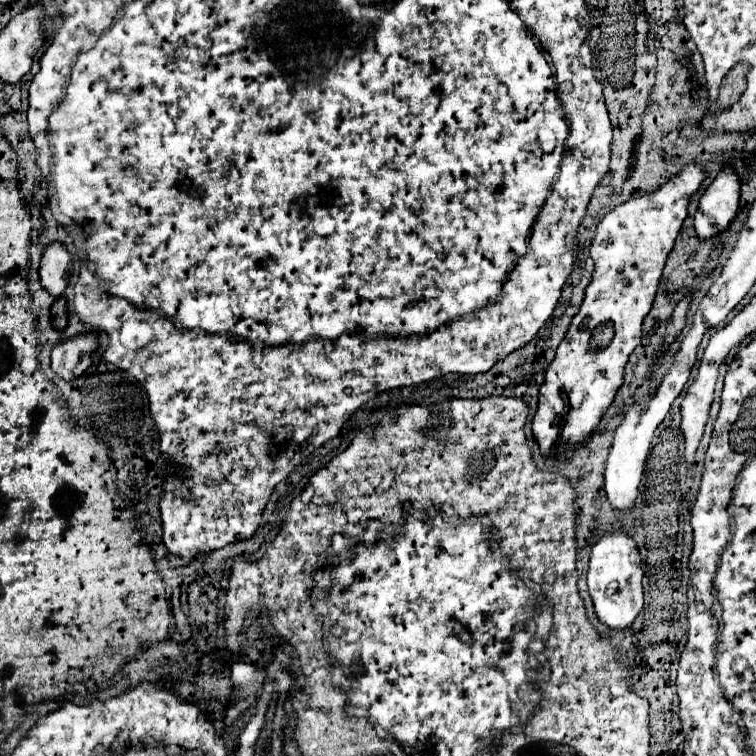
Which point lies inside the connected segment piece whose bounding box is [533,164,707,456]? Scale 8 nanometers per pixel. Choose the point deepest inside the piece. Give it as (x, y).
(633, 241)

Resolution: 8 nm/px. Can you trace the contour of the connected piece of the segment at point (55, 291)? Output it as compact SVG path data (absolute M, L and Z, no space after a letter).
M59 242L51 244L43 258L41 258L41 268L39 268L39 276L41 276L41 286L51 294L51 296L61 296L69 284L69 274L71 270L71 256L65 250L65 246L61 246Z

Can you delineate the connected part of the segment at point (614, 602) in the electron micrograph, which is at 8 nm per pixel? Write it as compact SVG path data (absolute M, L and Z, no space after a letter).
M623 528L607 530L597 538L597 542L591 548L589 558L589 574L587 574L587 586L589 594L595 604L597 618L607 624L609 628L621 630L629 628L635 620L635 616L643 608L643 568L641 568L641 554L637 550L635 540L625 532Z

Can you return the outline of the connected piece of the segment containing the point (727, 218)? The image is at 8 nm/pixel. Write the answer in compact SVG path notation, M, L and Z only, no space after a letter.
M731 168L719 172L711 186L699 200L699 210L695 214L695 230L699 240L709 240L719 236L729 228L739 210L739 180Z

